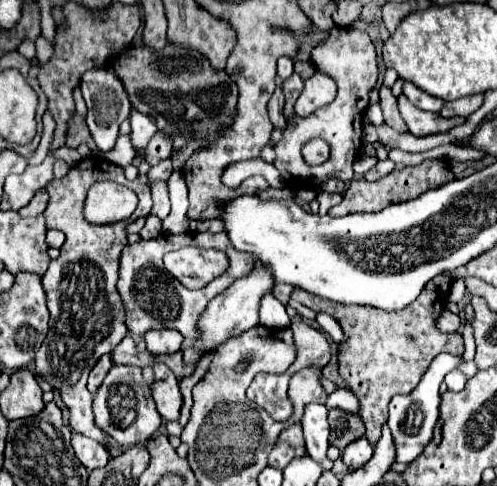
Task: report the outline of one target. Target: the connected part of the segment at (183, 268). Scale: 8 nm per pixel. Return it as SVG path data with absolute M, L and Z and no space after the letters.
M185 247L167 253L165 267L187 289L199 289L227 271L227 255L217 249Z

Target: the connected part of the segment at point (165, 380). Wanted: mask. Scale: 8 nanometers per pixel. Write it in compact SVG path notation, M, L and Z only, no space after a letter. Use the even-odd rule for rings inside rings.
M155 363L155 385L151 387L151 391L161 417L167 421L177 421L183 405L183 395L179 391L175 373L167 365Z

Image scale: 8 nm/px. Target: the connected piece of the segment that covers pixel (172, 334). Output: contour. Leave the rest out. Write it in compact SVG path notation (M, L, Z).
M151 329L145 333L145 343L153 355L175 353L181 347L183 337L175 329Z

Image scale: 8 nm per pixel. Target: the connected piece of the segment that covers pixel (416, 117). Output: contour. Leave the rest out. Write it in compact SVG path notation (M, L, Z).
M403 95L399 97L399 111L401 111L401 117L405 119L409 131L415 137L425 137L425 135L435 135L435 133L447 133L449 129L465 123L465 117L443 119L443 117L439 117L439 113L421 111L411 101L407 101L407 97L403 97Z

